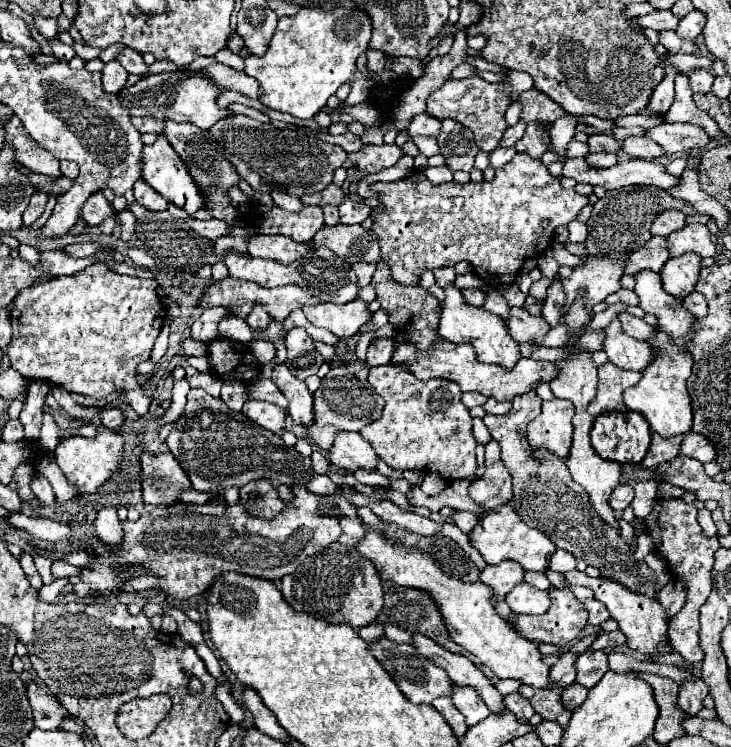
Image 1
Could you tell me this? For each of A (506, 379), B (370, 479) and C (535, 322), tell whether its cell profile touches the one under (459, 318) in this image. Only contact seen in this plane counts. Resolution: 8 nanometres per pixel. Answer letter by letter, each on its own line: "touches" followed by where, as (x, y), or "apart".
A: touches (476, 357)
B: apart
C: touches (509, 333)

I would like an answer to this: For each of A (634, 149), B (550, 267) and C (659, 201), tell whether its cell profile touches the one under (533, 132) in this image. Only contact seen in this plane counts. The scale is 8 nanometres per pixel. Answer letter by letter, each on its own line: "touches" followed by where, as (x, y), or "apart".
A: apart
B: apart
C: apart

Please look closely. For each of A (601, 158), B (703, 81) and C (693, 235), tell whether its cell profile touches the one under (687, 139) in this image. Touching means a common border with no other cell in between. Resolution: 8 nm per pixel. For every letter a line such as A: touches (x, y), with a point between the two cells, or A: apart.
A: apart
B: apart
C: apart

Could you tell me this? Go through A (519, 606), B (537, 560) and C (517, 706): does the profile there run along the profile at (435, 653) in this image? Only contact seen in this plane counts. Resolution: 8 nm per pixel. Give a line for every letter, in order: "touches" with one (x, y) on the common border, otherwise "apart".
A: apart
B: apart
C: touches (505, 703)

